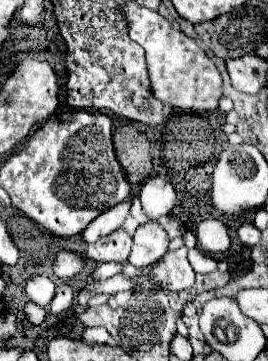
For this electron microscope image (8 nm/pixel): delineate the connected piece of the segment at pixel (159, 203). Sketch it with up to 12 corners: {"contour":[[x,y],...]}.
{"contour":[[149,178],[139,190],[147,218],[157,220],[175,208],[171,182]]}

